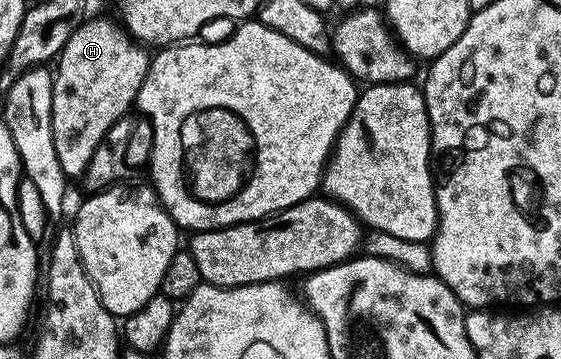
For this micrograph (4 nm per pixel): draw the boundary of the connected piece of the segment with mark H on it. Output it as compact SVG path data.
M90 19L82 22L69 37L57 58L59 72L56 70L53 75L53 145L57 149L57 161L61 161L61 169L71 181L83 176L97 145L101 145L111 126L130 112L127 110L138 100L149 70L149 55L143 52L146 50L118 22Z

